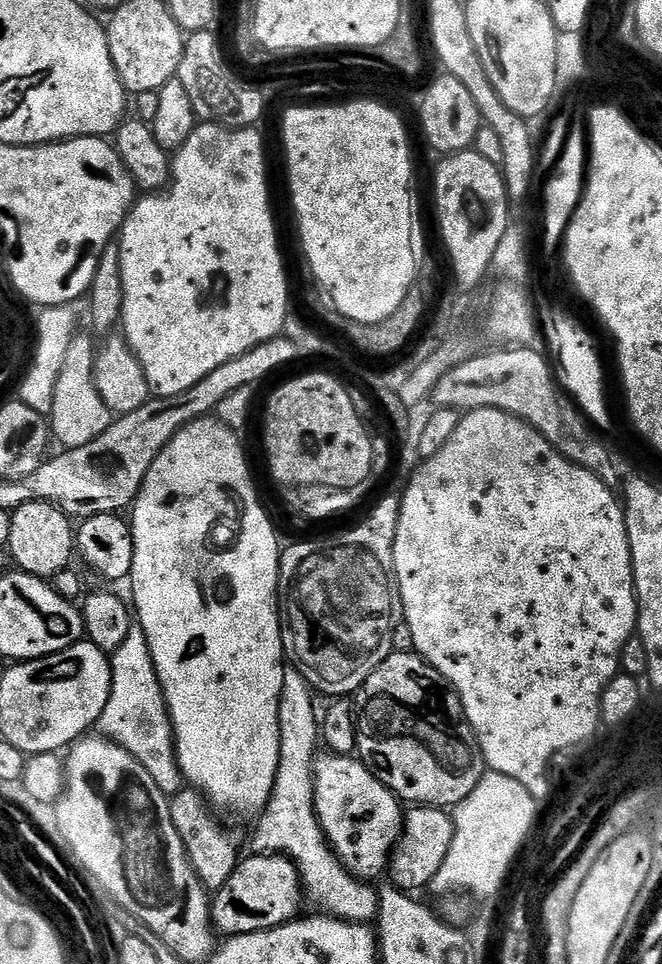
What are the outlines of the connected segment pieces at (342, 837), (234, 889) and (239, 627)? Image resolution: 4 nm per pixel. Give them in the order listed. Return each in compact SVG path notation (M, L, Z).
M321 751L312 766L314 810L324 837L347 872L361 882L376 882L390 868L392 850L404 831L405 805L355 755Z
M252 854L237 863L234 874L212 897L212 926L221 937L241 936L251 932L269 932L271 928L281 928L283 924L290 924L301 915L302 889L300 875L287 856L275 854Z
M216 418L195 420L173 438L160 457L150 466L146 478L140 487L134 503L131 505L130 523L134 538L134 562L132 563L131 603L134 616L144 631L148 649L158 674L160 688L164 691L164 704L168 708L168 717L172 720L172 739L176 741L176 761L180 775L188 780L193 789L213 809L225 812L228 816L241 816L251 821L264 811L266 802L273 790L274 778L278 772L278 754L280 753L280 735L278 734L278 702L282 694L282 678L286 667L282 630L280 629L280 554L282 543L276 537L276 528L268 517L266 509L260 505L260 496L252 485L252 472L248 469L248 460L244 457L244 448L235 431L227 428Z

